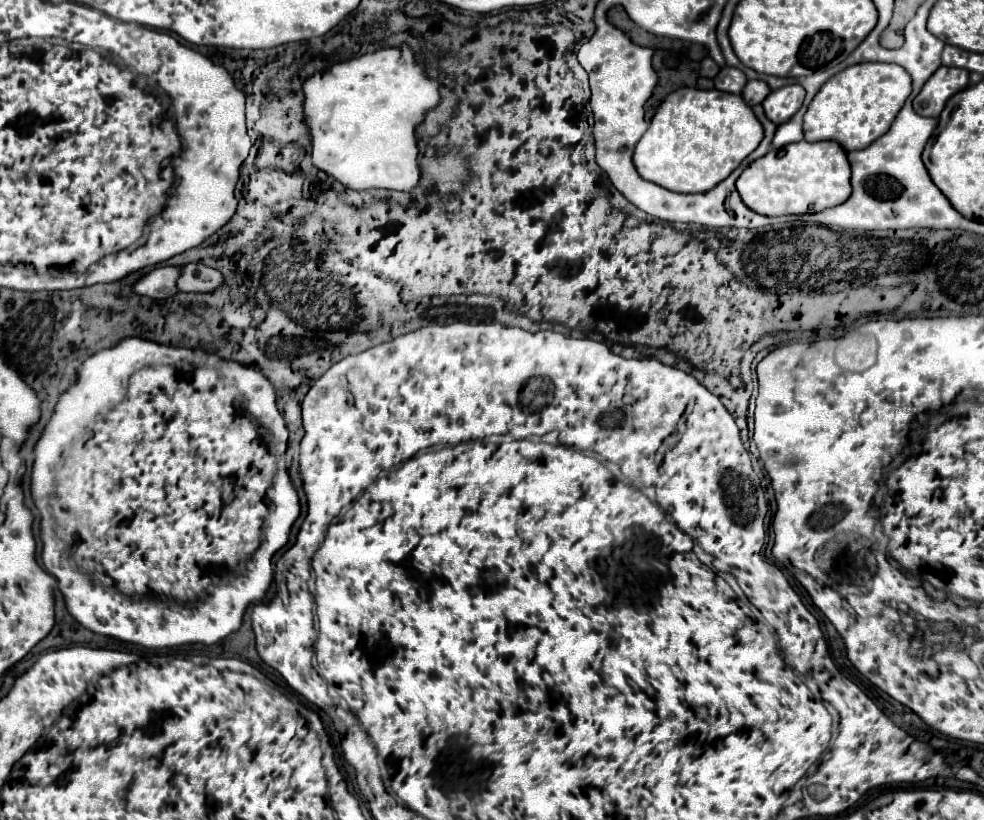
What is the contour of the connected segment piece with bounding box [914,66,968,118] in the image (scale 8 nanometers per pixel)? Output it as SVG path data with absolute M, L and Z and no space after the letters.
M940 66L914 98L914 110L920 116L938 118L950 96L968 86L968 70Z

